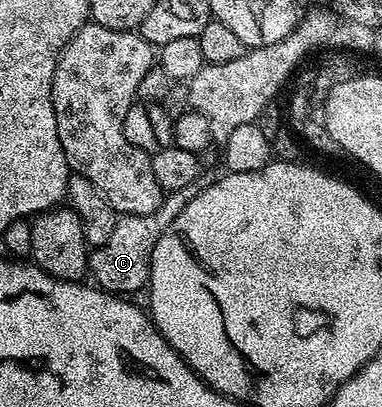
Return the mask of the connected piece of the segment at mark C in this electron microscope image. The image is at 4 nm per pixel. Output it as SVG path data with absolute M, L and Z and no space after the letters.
M210 171L203 172L197 181L188 183L188 187L167 192L156 211L148 215L119 216L116 227L112 227L112 235L108 235L108 241L89 254L88 273L91 278L94 276L93 284L115 295L134 295L130 293L137 289L145 290L150 280L152 251L160 235L164 235L172 219L176 219L176 215L180 215L180 211L184 211L184 207L188 207L188 203L192 203L192 199L196 199L196 195L200 195L200 191L207 189L215 179L215 174L210 174Z

